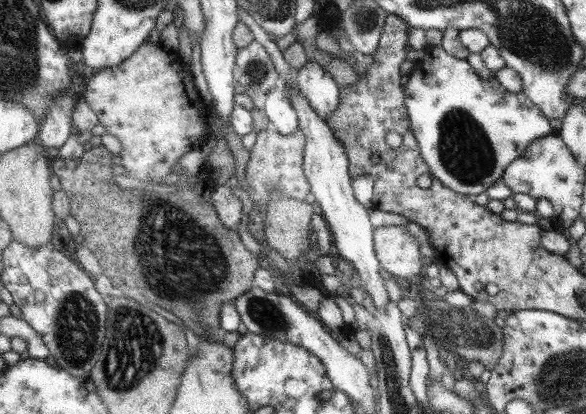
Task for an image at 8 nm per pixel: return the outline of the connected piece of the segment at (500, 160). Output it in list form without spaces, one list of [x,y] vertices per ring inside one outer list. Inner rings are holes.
[[[441,45],[428,46],[425,52],[426,56],[415,65],[407,83],[411,131],[419,142],[431,176],[451,191],[475,198],[486,192],[496,180],[500,180],[508,165],[520,158],[530,143],[552,133],[549,118],[523,91],[511,92],[495,77],[478,76],[464,59],[452,56]]]

